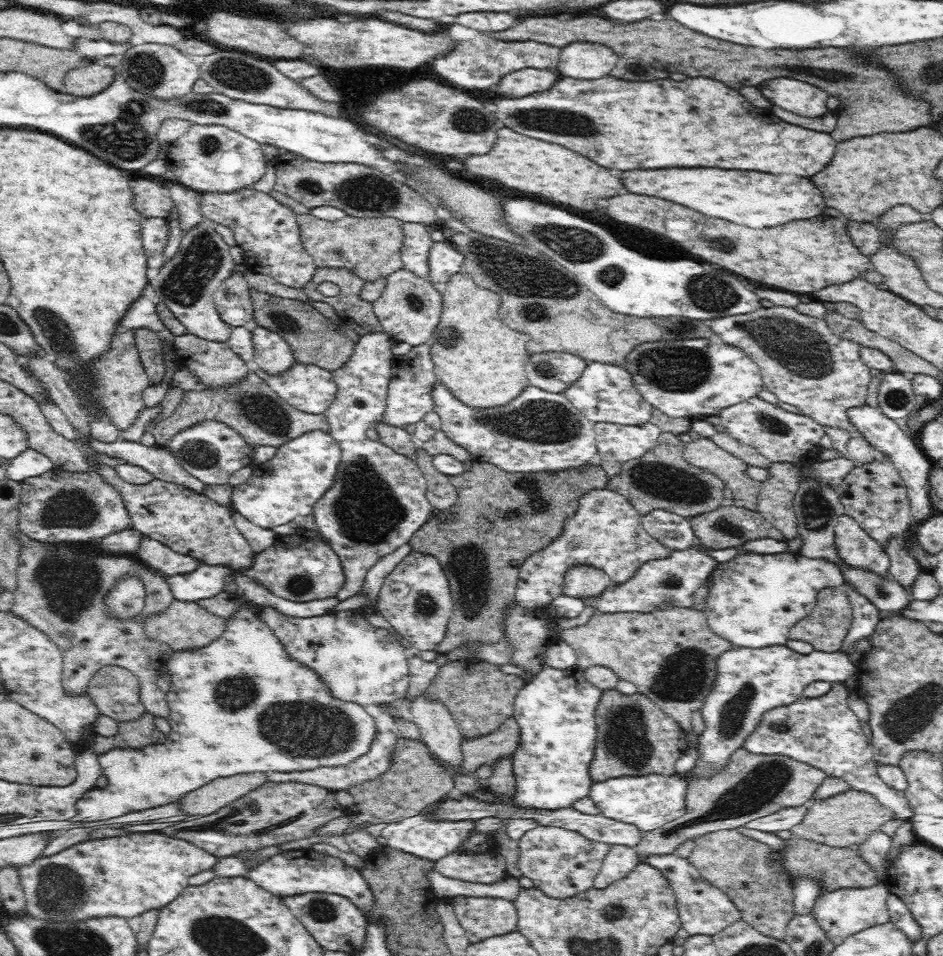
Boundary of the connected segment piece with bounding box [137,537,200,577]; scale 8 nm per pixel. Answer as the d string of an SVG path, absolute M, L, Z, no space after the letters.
M148 537L143 538L137 553L140 562L166 577L190 574L197 570L200 563Z

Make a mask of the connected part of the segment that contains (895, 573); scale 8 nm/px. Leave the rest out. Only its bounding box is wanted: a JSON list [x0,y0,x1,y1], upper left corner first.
[885,538,922,592]

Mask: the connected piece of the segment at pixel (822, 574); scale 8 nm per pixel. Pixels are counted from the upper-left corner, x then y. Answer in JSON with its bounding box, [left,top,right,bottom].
[703,553,844,649]

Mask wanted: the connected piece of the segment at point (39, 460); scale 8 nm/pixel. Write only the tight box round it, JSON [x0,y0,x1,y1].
[4,448,56,482]

